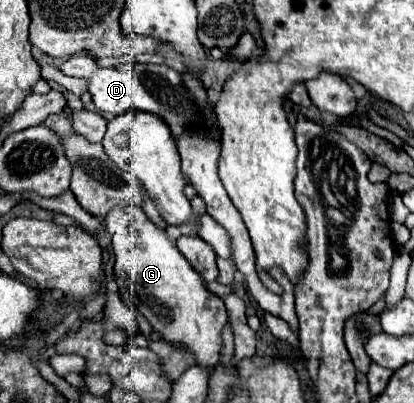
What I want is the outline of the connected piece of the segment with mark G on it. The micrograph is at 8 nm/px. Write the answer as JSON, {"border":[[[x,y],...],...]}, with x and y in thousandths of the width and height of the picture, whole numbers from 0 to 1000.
{"border":[[[278,516],[254,541],[254,556],[273,586],[273,625],[283,640],[278,695],[297,749],[341,774],[365,804],[365,819],[399,849],[466,873],[471,908],[510,928],[529,903],[534,824],[548,799],[539,744],[495,715],[490,690],[466,675],[428,610],[403,591],[399,571],[370,561],[341,516]]]}

